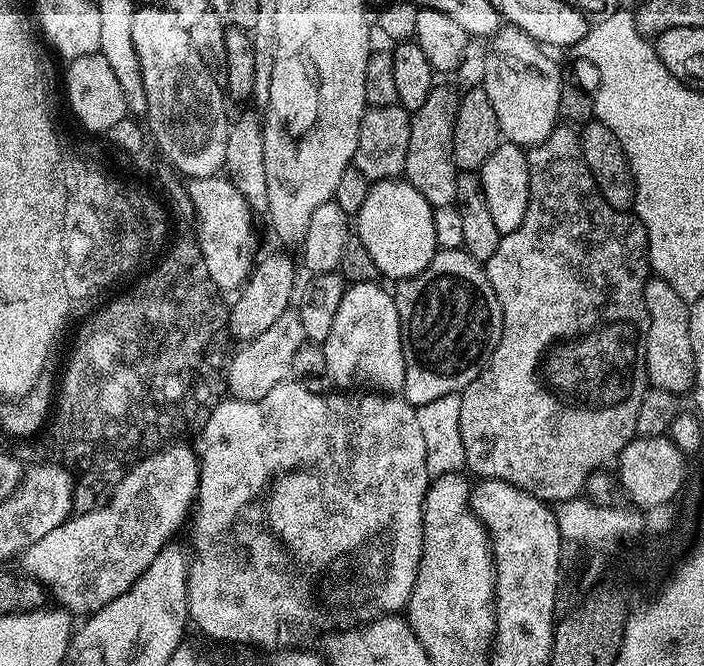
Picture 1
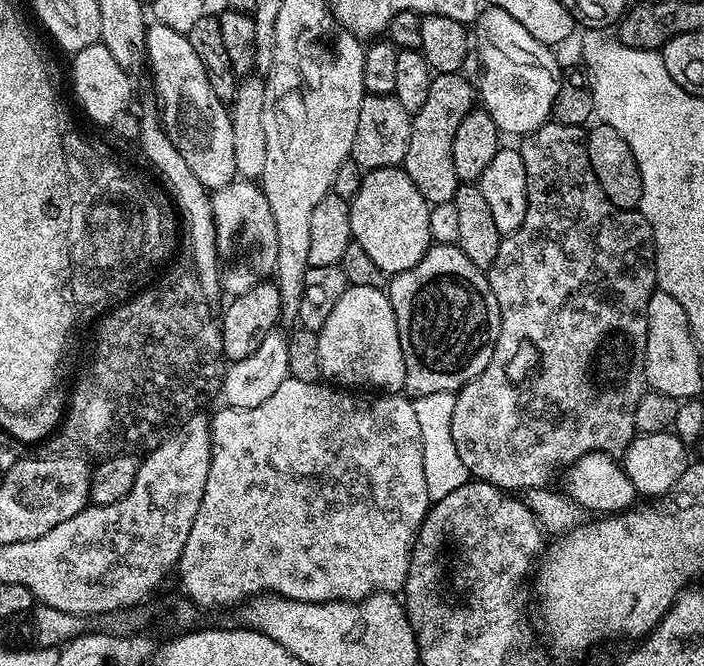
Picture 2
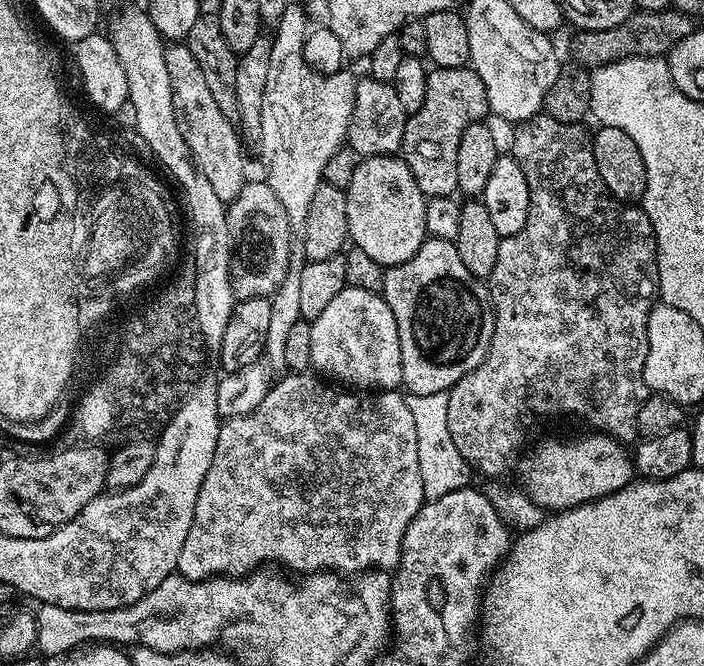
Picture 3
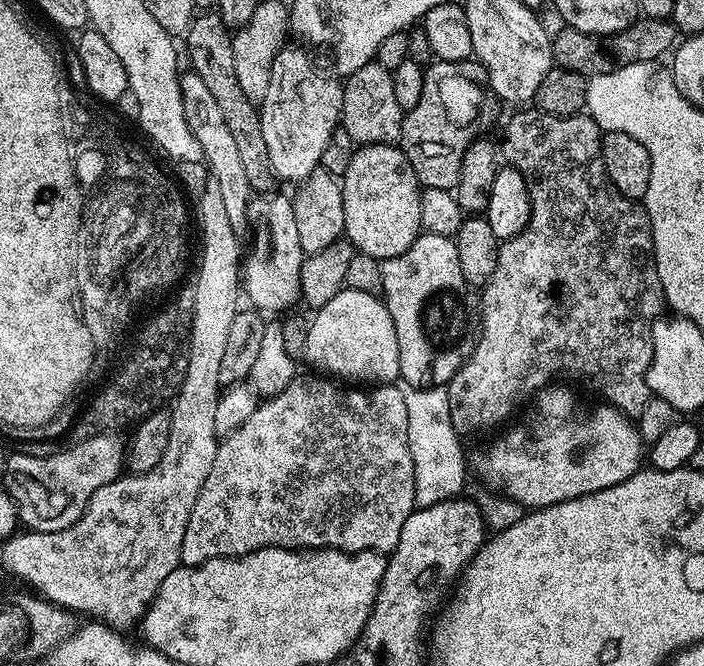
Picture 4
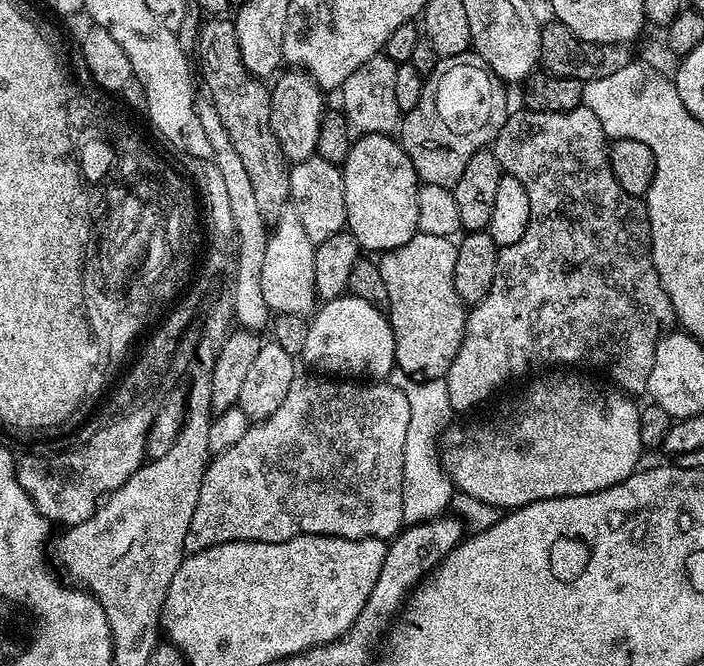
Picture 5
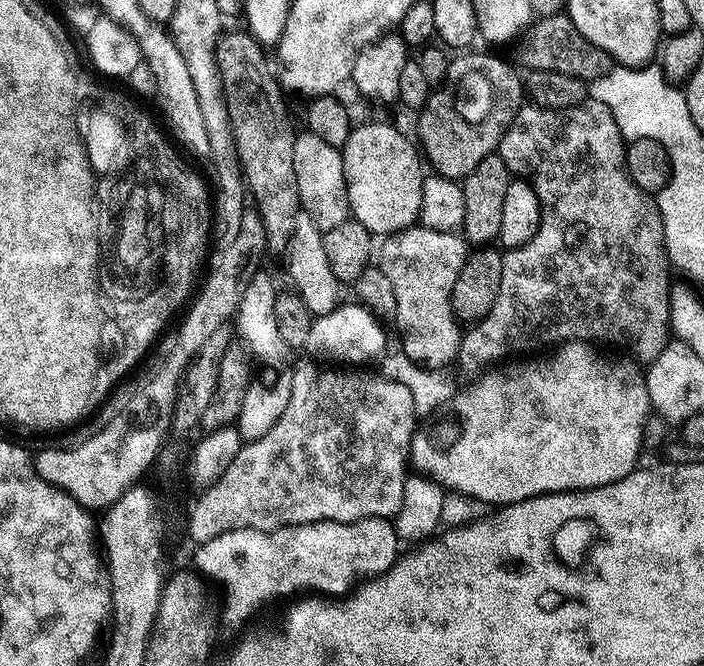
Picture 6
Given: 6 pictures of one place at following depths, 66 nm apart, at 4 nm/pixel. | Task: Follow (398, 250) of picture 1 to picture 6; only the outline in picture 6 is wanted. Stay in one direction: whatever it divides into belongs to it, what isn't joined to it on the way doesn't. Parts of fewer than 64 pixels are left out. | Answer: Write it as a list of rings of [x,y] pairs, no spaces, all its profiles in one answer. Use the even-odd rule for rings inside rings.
[[[357,123],[344,143],[342,155],[350,216],[373,237],[387,238],[419,221],[426,172],[417,145],[409,140],[392,124]]]

